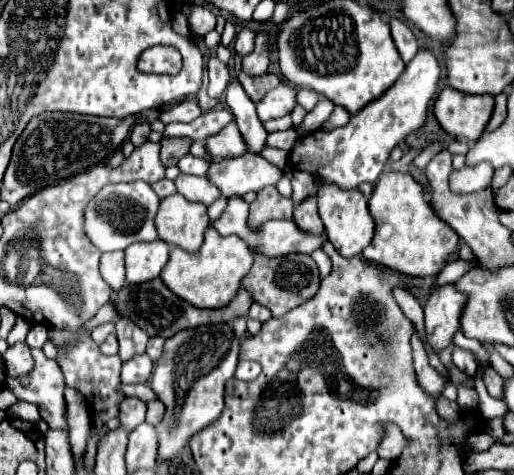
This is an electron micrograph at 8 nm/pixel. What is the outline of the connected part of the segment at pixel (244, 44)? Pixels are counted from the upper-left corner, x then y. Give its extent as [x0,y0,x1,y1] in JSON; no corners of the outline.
[233,29,255,57]

